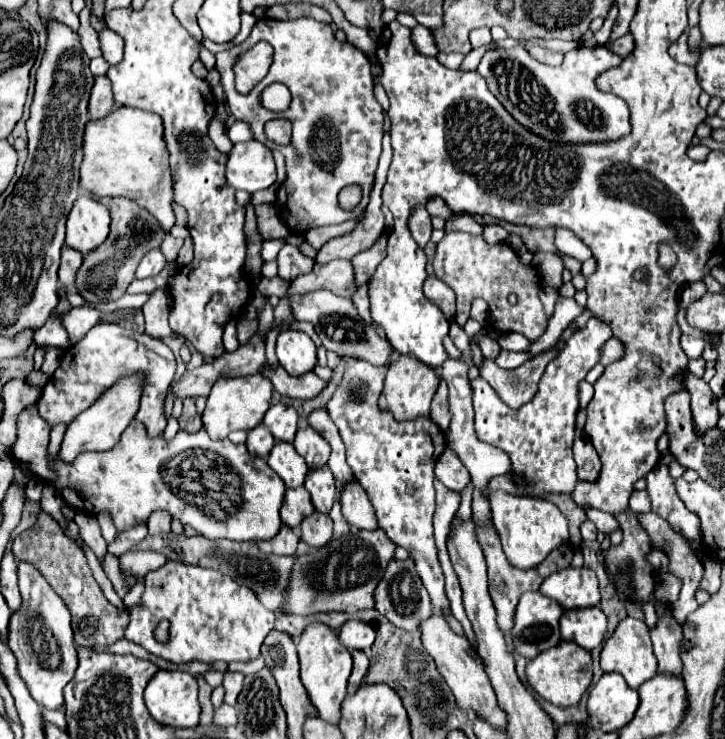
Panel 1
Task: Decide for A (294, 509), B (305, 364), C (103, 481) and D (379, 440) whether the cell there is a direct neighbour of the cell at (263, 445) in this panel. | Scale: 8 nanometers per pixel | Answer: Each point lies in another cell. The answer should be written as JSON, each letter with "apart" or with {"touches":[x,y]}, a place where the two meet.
{"A":"apart","B":"apart","C":{"touches":[253,454]},"D":"apart"}

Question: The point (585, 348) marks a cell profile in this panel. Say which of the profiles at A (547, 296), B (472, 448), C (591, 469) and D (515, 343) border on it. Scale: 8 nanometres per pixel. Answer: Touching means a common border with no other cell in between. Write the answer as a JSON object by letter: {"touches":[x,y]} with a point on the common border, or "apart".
{"A":"apart","B":{"touches":[477,435]},"C":{"touches":[573,457]},"D":"apart"}

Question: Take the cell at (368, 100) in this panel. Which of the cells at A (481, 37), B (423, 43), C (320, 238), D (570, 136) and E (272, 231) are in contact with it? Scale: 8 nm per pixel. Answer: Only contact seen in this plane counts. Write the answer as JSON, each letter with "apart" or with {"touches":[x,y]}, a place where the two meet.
{"A":"apart","B":"apart","C":{"touches":[332,224]},"D":"apart","E":{"touches":[281,218]}}

